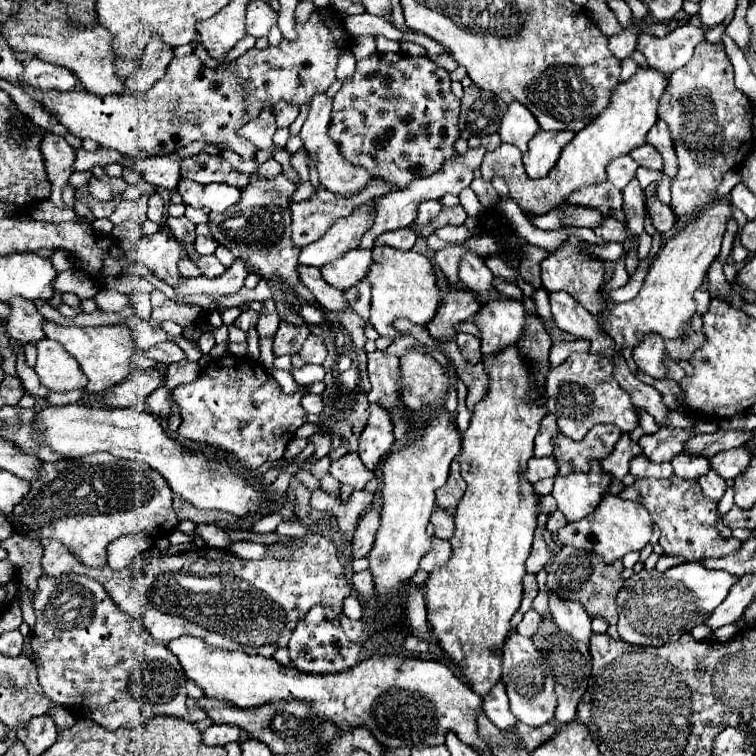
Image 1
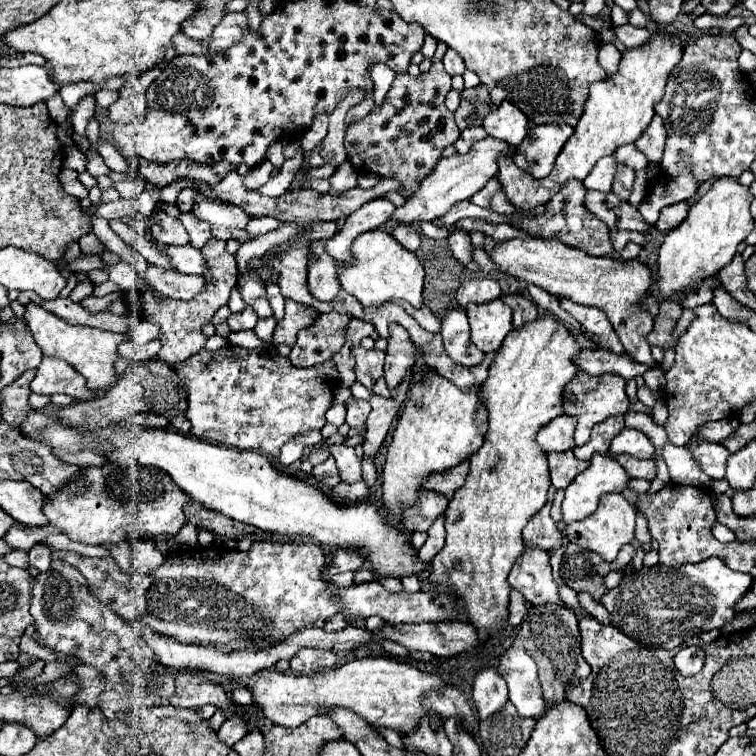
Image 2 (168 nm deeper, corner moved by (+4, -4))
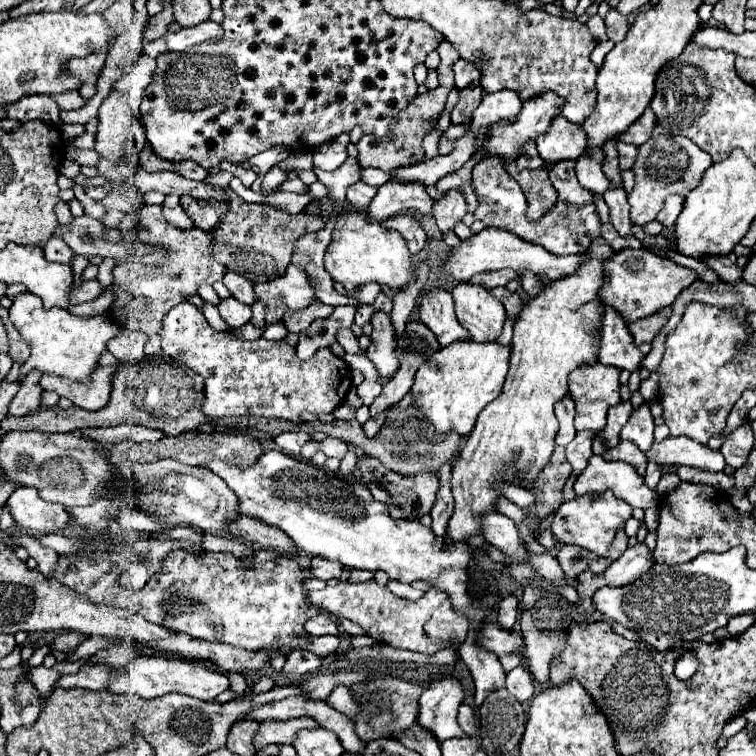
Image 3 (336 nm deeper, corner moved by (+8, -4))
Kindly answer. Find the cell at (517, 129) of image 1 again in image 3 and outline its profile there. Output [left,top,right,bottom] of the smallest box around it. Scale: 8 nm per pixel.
[469,90,521,132]

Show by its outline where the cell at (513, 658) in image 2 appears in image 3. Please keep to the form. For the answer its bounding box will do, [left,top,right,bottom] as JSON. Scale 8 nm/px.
[507,666,533,704]

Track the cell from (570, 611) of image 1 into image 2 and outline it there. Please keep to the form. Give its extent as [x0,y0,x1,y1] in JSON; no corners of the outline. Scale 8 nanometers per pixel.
[509,546,563,604]

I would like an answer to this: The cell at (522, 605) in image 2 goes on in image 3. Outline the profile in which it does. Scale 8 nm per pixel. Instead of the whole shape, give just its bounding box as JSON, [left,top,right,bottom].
[497,594,519,630]

